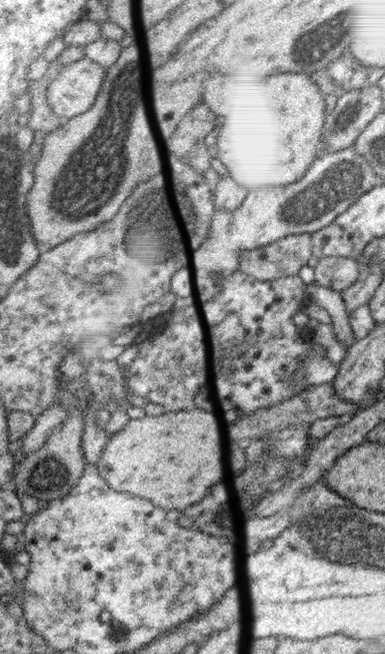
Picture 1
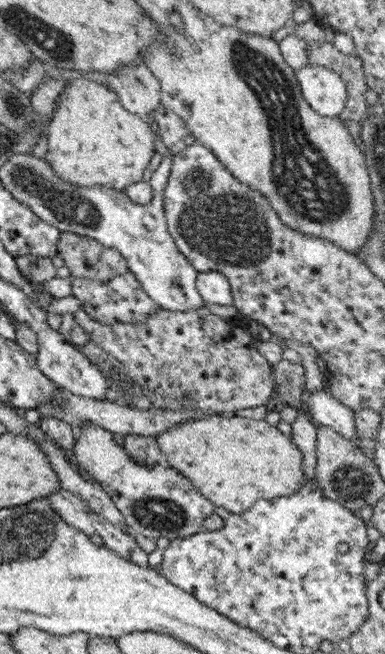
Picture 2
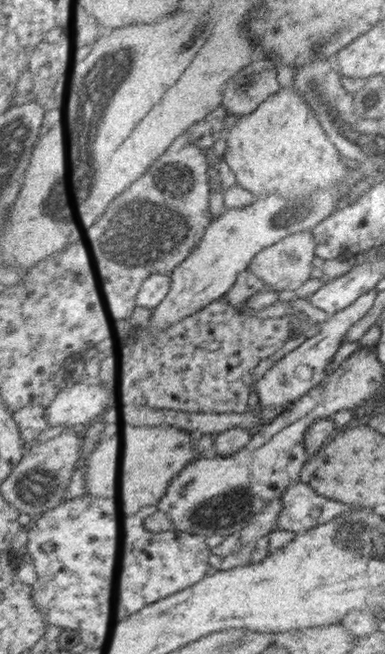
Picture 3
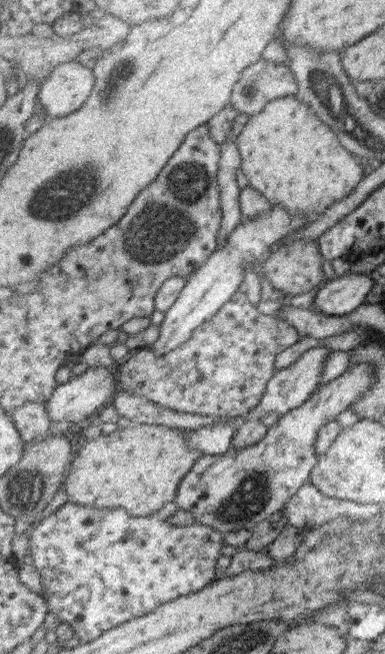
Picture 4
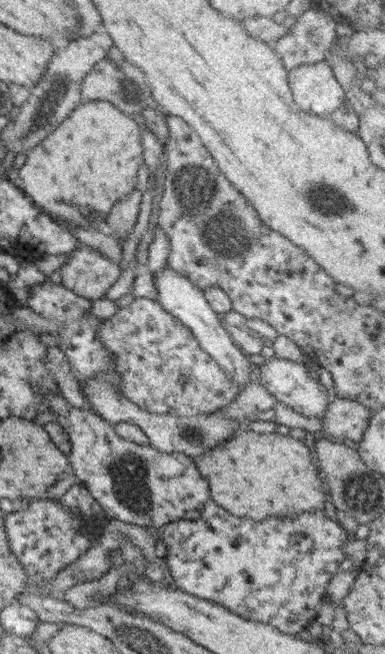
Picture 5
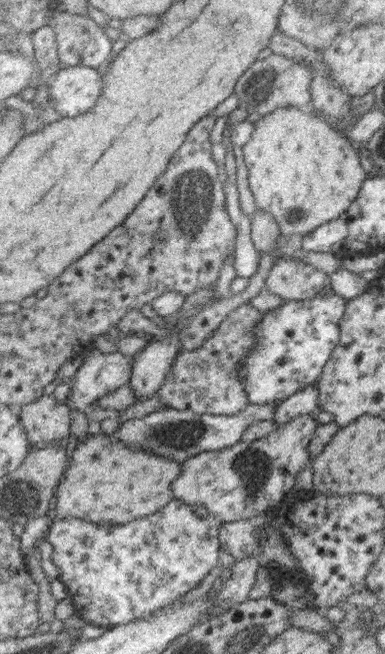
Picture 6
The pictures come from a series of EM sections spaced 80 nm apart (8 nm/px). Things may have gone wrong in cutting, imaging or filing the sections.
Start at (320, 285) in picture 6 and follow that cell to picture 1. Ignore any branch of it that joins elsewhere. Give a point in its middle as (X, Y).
(284, 258)

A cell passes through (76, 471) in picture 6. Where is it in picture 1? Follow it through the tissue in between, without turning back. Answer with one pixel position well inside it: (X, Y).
(175, 458)

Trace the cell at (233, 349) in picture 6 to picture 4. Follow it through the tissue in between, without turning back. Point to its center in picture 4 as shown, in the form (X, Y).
(222, 370)

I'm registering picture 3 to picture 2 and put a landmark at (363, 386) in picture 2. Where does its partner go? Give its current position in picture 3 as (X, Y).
(28, 386)

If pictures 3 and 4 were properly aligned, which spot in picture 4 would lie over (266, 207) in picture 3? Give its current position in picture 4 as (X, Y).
(276, 207)

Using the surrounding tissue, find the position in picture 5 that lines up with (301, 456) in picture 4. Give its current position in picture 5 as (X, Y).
(83, 456)

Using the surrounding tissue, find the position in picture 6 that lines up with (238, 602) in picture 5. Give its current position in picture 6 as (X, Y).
(146, 602)

